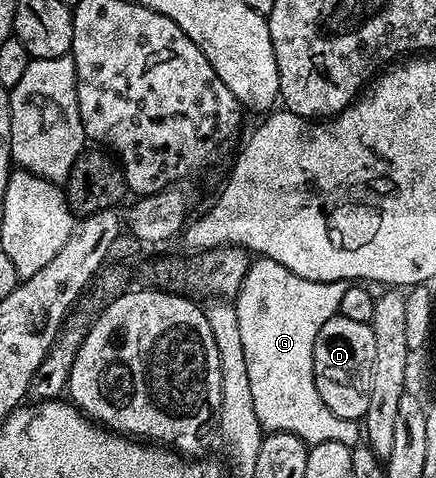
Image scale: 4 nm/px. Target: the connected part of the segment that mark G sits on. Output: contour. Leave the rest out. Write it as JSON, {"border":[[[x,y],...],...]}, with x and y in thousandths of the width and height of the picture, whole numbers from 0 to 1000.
{"border":[[[589,538],[573,548],[562,594],[539,619],[539,640],[548,699],[557,705],[557,738],[567,747],[567,789],[576,797],[576,822],[585,828],[585,872],[594,872],[601,904],[667,906],[702,931],[778,923],[778,931],[807,939],[830,925],[833,902],[821,879],[768,872],[768,864],[750,856],[741,831],[732,831],[732,814],[722,814],[718,778],[722,705],[732,705],[732,688],[741,688],[741,680],[780,653],[787,613],[796,613],[800,598],[789,584],[713,588],[704,579],[686,579],[686,571],[667,571],[667,563],[640,554],[640,546]]]}

